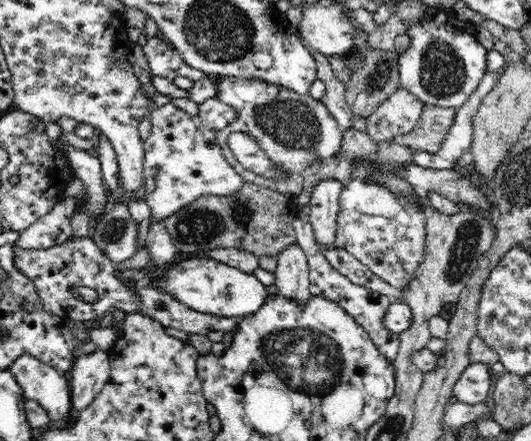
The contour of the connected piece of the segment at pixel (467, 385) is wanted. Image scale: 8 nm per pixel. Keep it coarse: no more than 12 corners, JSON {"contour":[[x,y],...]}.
{"contour":[[484,363],[468,365],[453,389],[462,404],[480,404],[492,385]]}

